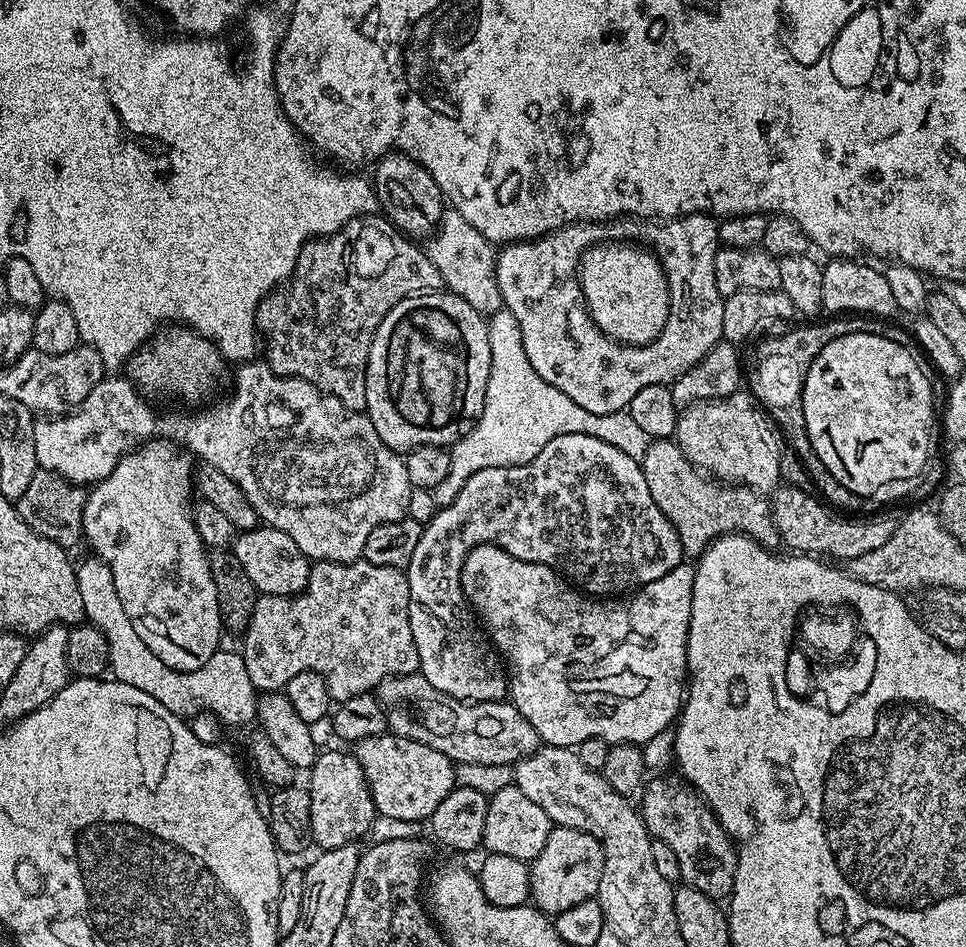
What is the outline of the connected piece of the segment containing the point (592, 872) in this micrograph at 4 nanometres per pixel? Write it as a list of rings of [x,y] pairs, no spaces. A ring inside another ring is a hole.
[[[553,827],[546,846],[531,861],[532,891],[530,900],[545,914],[559,914],[595,897],[602,882],[604,851],[599,840],[577,828]]]

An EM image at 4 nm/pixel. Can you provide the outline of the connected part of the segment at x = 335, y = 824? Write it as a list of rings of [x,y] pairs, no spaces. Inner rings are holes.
[[[321,751],[307,773],[306,787],[310,794],[310,830],[317,849],[327,850],[356,844],[359,836],[367,837],[377,818],[374,798],[368,789],[362,766],[348,752]],[[309,775],[309,776],[308,776]]]

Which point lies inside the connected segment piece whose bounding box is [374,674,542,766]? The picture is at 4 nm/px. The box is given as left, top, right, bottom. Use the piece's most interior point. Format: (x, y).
(493, 733)

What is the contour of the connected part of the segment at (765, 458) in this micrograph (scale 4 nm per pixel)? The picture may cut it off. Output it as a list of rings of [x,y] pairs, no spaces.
[[[747,391],[683,409],[676,422],[674,439],[694,467],[721,482],[752,488],[761,494],[775,493],[781,487],[782,437],[776,425],[768,419],[767,412]]]

